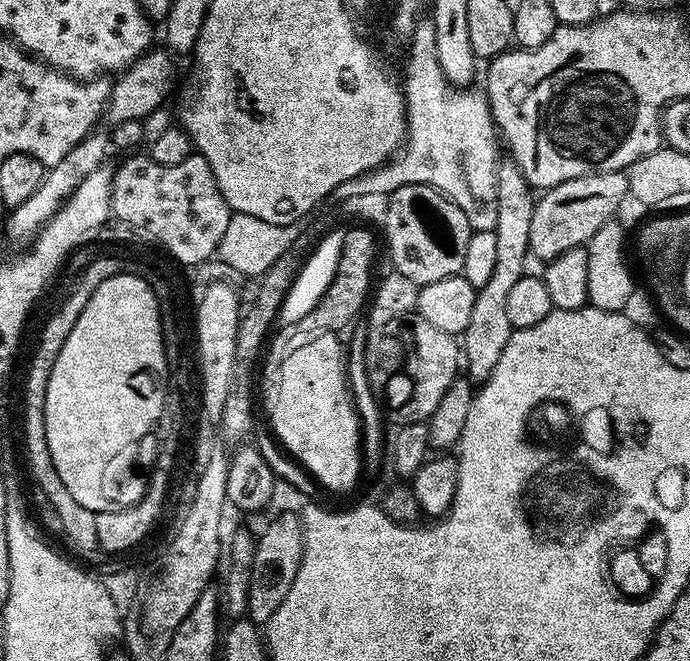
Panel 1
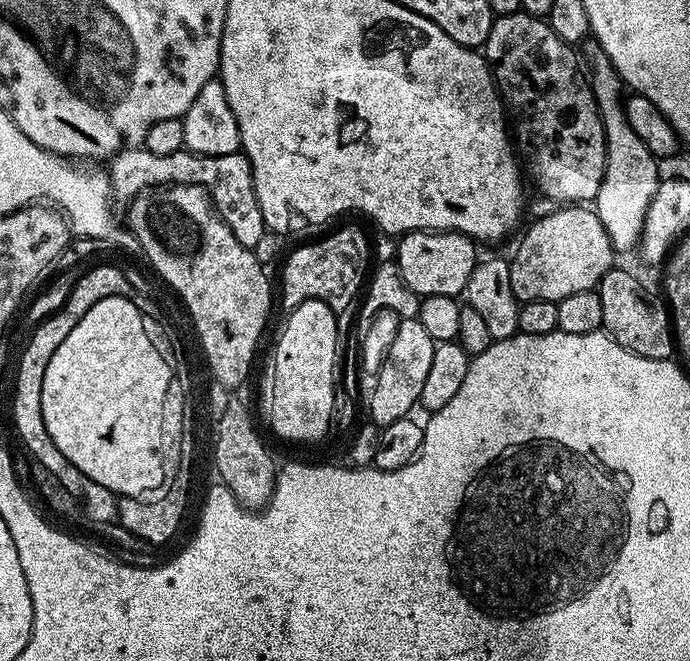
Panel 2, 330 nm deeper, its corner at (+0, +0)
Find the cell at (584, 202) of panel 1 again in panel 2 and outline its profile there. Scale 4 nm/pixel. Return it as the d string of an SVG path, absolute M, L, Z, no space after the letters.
M571 205L559 208L554 214L535 219L524 234L514 256L510 258L510 286L519 303L526 301L554 301L583 290L594 290L616 260L616 251L596 212L586 206Z

